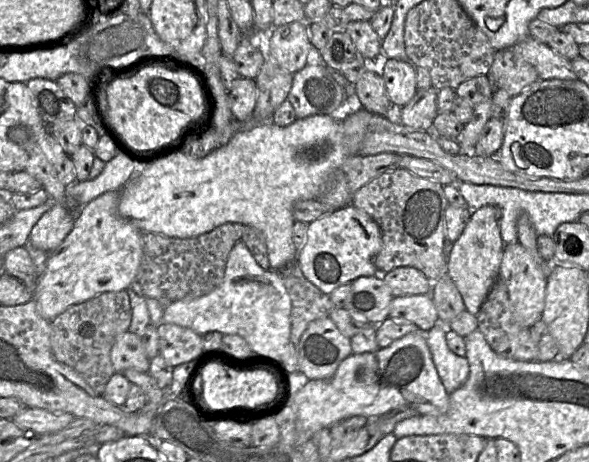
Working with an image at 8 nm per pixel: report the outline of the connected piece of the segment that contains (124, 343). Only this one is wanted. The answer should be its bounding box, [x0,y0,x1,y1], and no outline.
[110,330,150,372]

